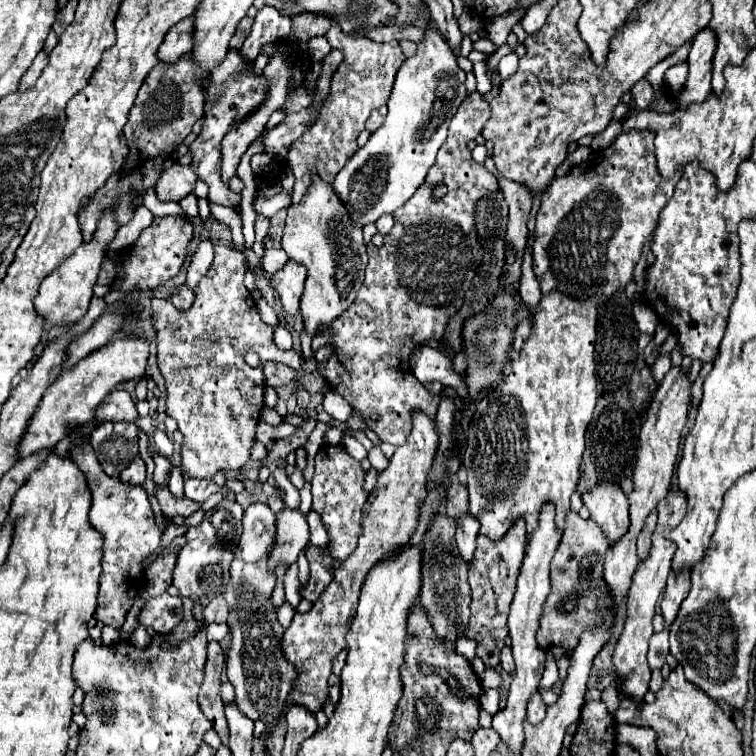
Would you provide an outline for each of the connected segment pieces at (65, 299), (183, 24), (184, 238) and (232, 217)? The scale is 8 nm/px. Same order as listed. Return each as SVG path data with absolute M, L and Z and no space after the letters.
M115 204L111 208L107 208L107 212L103 212L93 238L89 242L83 242L71 256L67 256L63 260L63 264L59 264L59 268L55 268L55 272L51 272L51 276L47 276L43 280L43 284L39 288L39 296L35 298L35 308L47 320L45 334L49 332L49 328L55 322L77 322L85 316L91 296L93 296L93 286L95 286L99 270L101 270L101 262L105 260L107 248L119 230L119 224L113 214L115 214Z
M189 16L185 20L181 20L179 24L175 24L167 32L167 36L165 36L165 40L163 40L163 44L159 46L159 52L157 52L159 62L173 64L183 54L191 52L191 46L193 46L193 20L195 18Z
M163 216L157 218L153 222L153 226L149 226L147 230L143 230L143 234L139 236L139 240L133 246L133 254L123 254L125 258L125 280L115 282L111 286L111 292L103 298L107 304L115 304L119 302L127 292L141 292L141 294L149 294L153 292L157 286L165 284L169 278L177 276L181 264L185 262L187 256L187 246L189 240L193 236L193 224L189 222L189 218L185 216Z
M209 202L210 213L213 219L224 223L231 229L232 240L240 247L244 244L244 237L242 233L242 221L232 208Z

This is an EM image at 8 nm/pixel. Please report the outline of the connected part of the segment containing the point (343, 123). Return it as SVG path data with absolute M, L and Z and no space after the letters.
M333 24L327 34L327 42L343 52L343 62L337 68L333 82L331 82L331 94L323 104L323 112L319 112L319 120L291 144L289 150L289 164L295 174L295 192L293 202L299 202L303 194L307 192L311 184L311 174L317 172L323 176L323 180L333 182L337 172L343 168L349 156L355 154L357 136L365 130L365 122L373 108L385 106L395 82L395 74L399 66L405 62L405 56L399 48L397 40L391 40L387 44L373 42L363 36L347 36L343 30L339 30L339 24Z

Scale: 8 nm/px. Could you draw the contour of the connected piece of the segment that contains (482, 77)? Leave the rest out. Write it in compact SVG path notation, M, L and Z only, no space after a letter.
M483 62L473 64L473 72L475 72L475 76L477 76L477 92L479 92L479 94L485 94L485 92L491 90L491 82L489 82L487 74L483 72L483 68L485 68Z

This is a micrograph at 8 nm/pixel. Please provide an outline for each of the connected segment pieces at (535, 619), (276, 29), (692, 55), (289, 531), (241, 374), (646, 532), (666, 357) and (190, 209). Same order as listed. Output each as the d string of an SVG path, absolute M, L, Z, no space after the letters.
M545 504L543 512L539 516L539 526L527 538L527 550L525 550L525 558L523 558L521 572L517 578L517 592L515 592L515 598L511 602L511 612L509 612L509 636L513 642L511 650L515 656L517 670L515 670L515 676L513 676L513 682L509 688L507 708L493 716L493 730L501 736L501 740L505 740L509 744L509 748L515 754L519 754L523 748L523 720L525 720L527 700L531 698L533 692L537 692L539 680L543 676L545 658L547 658L543 648L539 648L535 634L539 630L543 604L545 604L547 596L551 594L549 564L551 564L551 556L559 548L559 540L561 540L561 532L559 532L559 528L555 528L555 504Z
M265 6L263 10L257 12L255 24L251 28L251 34L247 36L247 40L239 48L239 54L245 58L247 64L253 64L255 62L255 56L261 50L261 46L263 44L269 44L269 42L281 42L283 38L289 36L291 26L293 26L291 24L291 18L281 16L271 6Z
M705 28L693 38L689 52L689 78L683 94L679 96L679 108L691 102L703 102L711 92L711 56L715 54L715 32Z
M285 508L277 516L277 548L271 552L269 566L275 570L279 562L297 562L299 550L303 550L309 544L309 526L301 512Z
M215 246L215 260L209 268L209 272L205 274L205 278L199 282L197 290L195 290L195 302L189 310L185 312L179 312L171 302L165 302L165 300L159 300L159 298L153 298L151 300L151 306L153 306L153 326L157 328L157 334L159 334L159 344L157 344L157 360L159 360L159 368L165 376L165 384L167 384L167 408L165 408L165 414L171 416L177 424L179 424L179 430L183 434L183 444L181 444L181 472L183 472L183 478L213 478L213 474L217 470L241 470L247 462L249 462L249 450L251 446L255 444L255 426L259 422L259 416L261 416L261 408L263 408L263 392L265 392L265 376L263 376L263 368L257 366L257 368L251 368L247 362L245 362L245 354L247 352L255 352L259 356L261 362L265 360L273 360L273 362L281 362L281 364L287 364L295 370L301 368L301 356L295 352L295 350L281 350L275 346L273 342L273 328L267 326L261 316L259 316L259 310L257 310L257 304L255 300L251 298L251 292L247 292L245 284L243 284L243 278L245 278L245 270L247 270L247 260L243 256L243 252L239 252L237 248L229 248L229 246Z
M653 510L647 520L645 520L645 526L637 538L637 552L641 558L645 558L649 554L649 548L651 548L651 534L653 534L653 528L655 528L655 522L657 522L657 510Z
M666 353L664 355L661 355L652 366L651 373L655 381L661 383L665 374L670 370L670 368L671 368L671 354Z
M195 194L185 196L179 204L181 204L183 212L185 212L189 218L195 218L195 216L197 216L197 196L195 196Z

